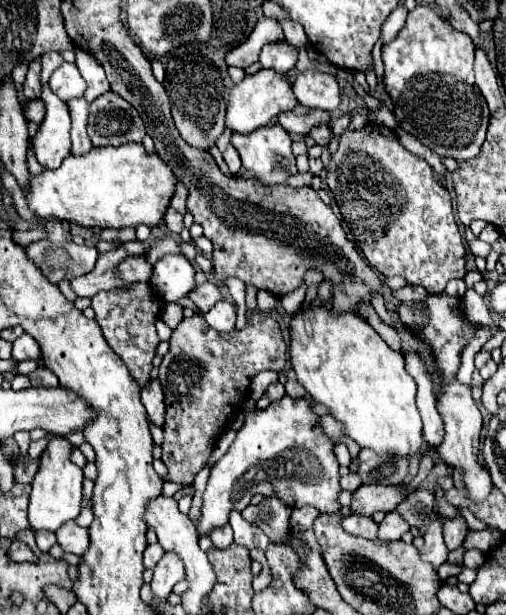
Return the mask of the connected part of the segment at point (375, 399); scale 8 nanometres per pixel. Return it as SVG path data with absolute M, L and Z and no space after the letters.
M314 305L314 307L308 307L308 309L300 309L292 319L290 319L290 363L292 363L292 369L296 371L296 379L298 383L308 391L308 395L312 397L312 401L316 403L324 403L330 411L332 411L332 417L336 417L344 427L346 427L346 435L352 437L360 447L368 447L368 449L374 449L376 453L380 455L388 455L388 453L394 453L394 455L404 455L404 457L410 457L414 455L420 445L422 445L422 421L420 421L420 413L416 409L416 383L414 379L408 375L406 367L404 367L404 355L400 351L394 351L388 347L388 343L358 315L358 313L334 313L330 311L330 307L326 305Z

